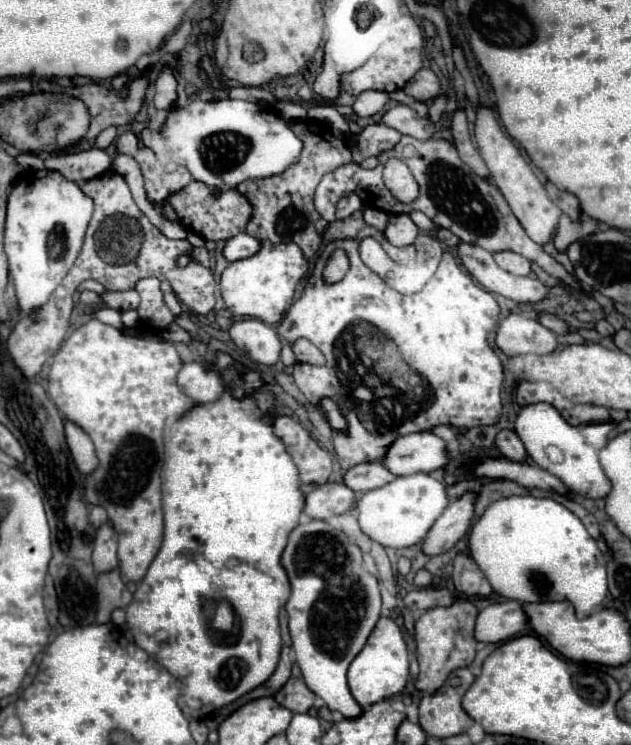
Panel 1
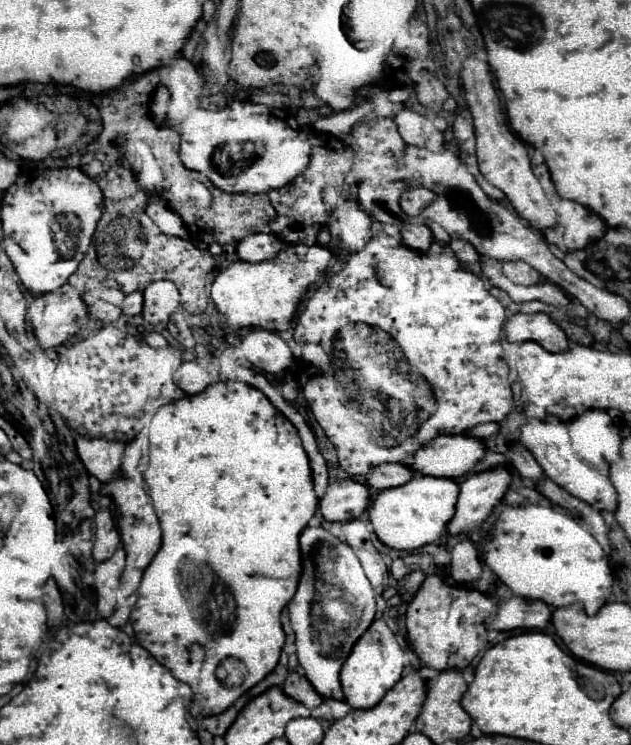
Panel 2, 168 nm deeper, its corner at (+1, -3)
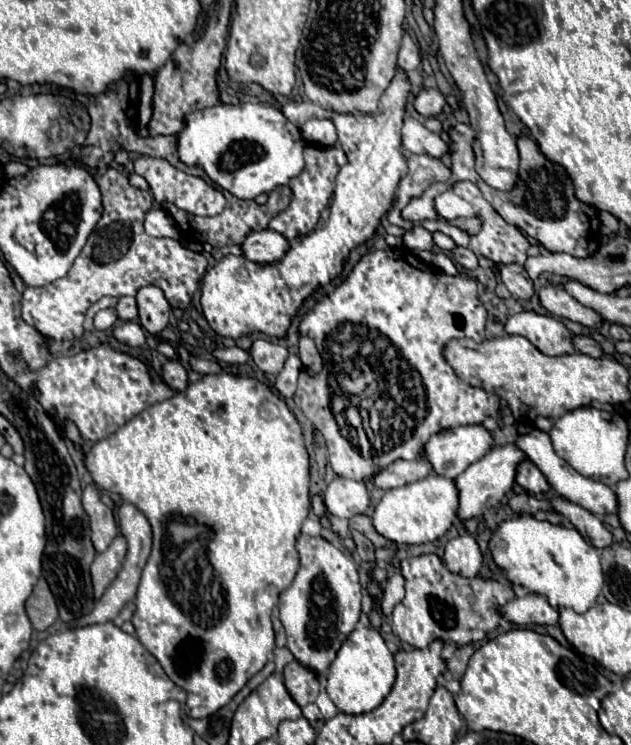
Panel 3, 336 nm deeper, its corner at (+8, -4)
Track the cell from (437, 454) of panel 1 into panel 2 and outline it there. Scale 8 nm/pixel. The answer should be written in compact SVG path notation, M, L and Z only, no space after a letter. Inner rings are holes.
M438 435L414 453L414 471L432 477L462 477L484 455L484 445L468 435Z

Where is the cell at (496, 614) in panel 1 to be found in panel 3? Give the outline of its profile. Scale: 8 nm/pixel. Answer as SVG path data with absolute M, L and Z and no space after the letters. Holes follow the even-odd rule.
M525 594L499 608L501 616L509 622L525 628L529 624L557 624L559 612L549 606L545 596Z

